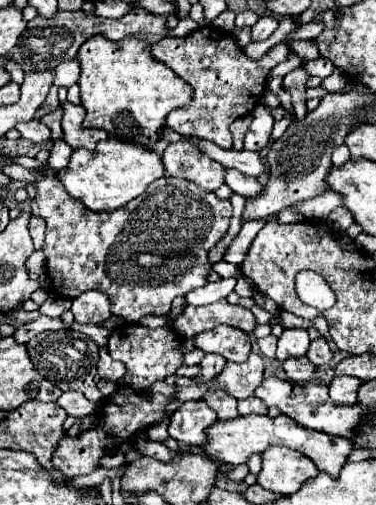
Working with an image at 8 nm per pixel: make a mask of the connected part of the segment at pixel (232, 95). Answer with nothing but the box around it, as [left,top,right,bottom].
[151,26,291,148]

